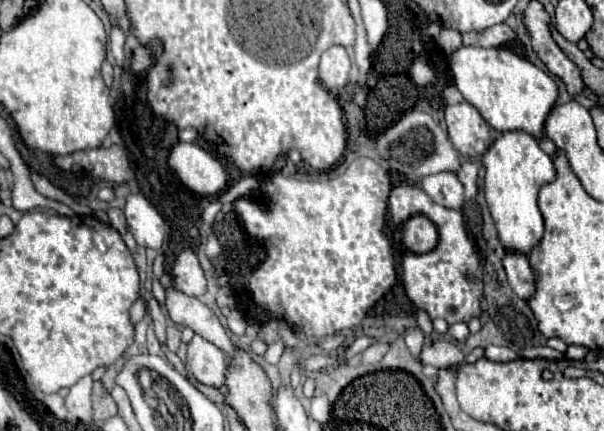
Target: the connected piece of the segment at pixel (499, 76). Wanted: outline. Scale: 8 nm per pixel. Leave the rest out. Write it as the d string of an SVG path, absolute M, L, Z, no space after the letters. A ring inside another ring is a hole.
M462 46L452 54L450 70L464 100L470 102L484 120L498 132L522 130L536 140L544 138L544 122L558 100L556 82L532 62L506 48Z

